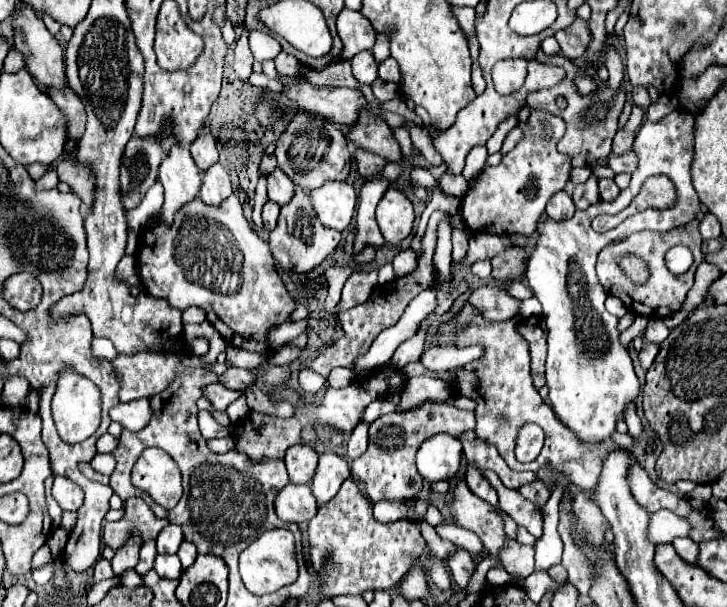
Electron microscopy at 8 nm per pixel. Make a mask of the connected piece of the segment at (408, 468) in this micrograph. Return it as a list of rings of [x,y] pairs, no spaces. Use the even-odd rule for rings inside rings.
[[[424,404],[402,414],[380,416],[370,424],[370,446],[360,458],[352,462],[352,474],[356,476],[356,480],[364,482],[366,494],[372,502],[390,498],[416,498],[422,490],[422,476],[418,474],[414,462],[420,442],[424,442],[424,438],[430,438],[430,434],[446,432],[452,436],[460,436],[474,427],[474,412],[454,408],[450,404]]]

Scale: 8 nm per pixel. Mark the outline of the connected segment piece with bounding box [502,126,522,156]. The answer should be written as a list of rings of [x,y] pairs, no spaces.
[[[516,126],[516,128],[508,134],[508,138],[504,140],[504,146],[502,146],[502,156],[504,156],[504,154],[508,154],[508,152],[510,152],[510,150],[512,150],[518,142],[520,142],[520,138],[522,138],[522,130]]]

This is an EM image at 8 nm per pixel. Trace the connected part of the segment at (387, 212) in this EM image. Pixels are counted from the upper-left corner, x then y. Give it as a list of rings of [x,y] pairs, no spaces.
[[[388,188],[388,192],[378,204],[376,220],[386,242],[398,244],[412,230],[412,222],[414,222],[412,202],[398,188]]]

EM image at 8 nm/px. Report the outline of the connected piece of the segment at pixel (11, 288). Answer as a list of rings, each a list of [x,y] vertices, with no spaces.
[[[22,272],[5,281],[2,294],[14,308],[25,312],[40,302],[42,286],[40,282],[36,282],[36,278],[32,278],[32,274]]]

